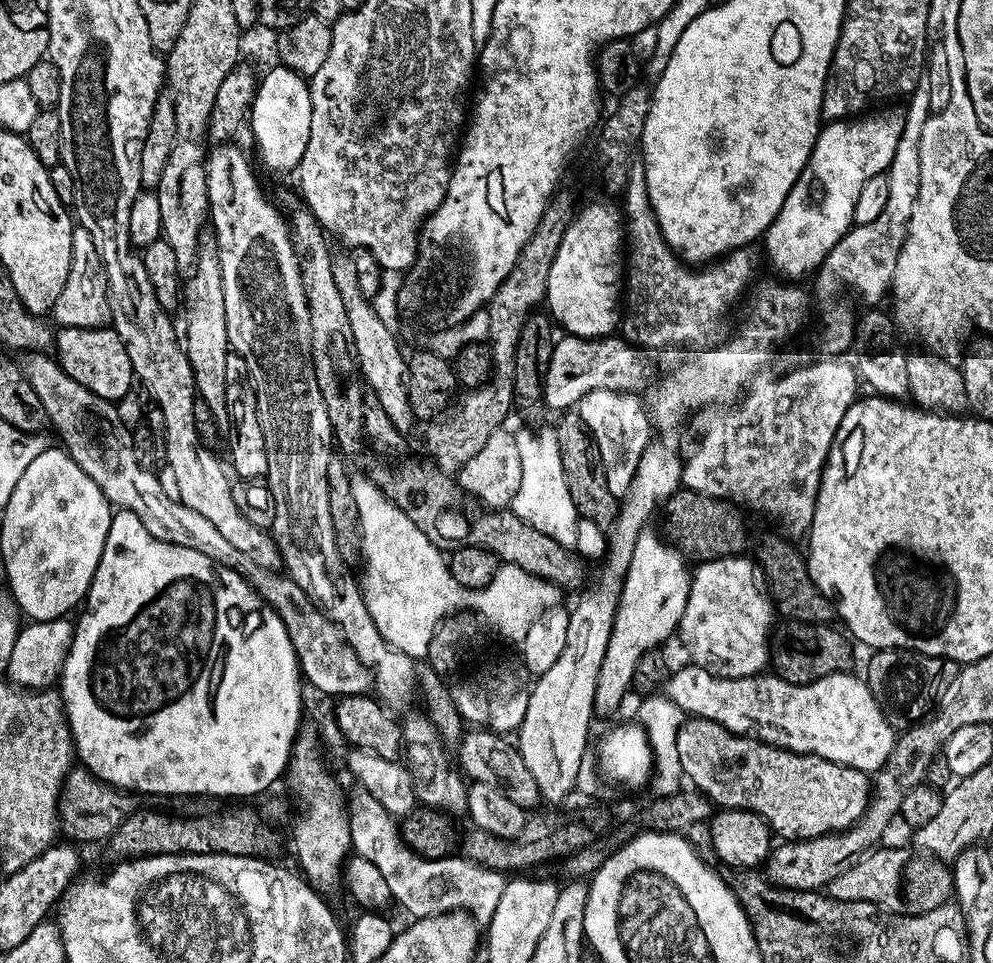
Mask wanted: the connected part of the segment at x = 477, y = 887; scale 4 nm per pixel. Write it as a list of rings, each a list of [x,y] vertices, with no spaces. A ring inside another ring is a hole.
[[[356,790],[353,796],[351,793],[348,825],[355,855],[378,866],[382,878],[386,878],[386,886],[390,886],[392,900],[400,903],[409,912],[409,917],[436,916],[440,912],[467,910],[477,921],[487,922],[492,919],[498,898],[502,898],[505,873],[484,868],[473,860],[465,860],[460,854],[449,854],[433,860],[419,856],[405,844],[404,837],[400,835],[397,817],[391,816],[386,806],[374,798],[374,794],[363,790]]]

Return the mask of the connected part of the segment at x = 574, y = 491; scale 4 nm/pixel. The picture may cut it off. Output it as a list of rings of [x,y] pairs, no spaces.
[[[568,410],[561,416],[564,417],[555,421],[554,427],[562,458],[562,474],[566,474],[566,490],[570,490],[570,498],[574,498],[576,515],[581,520],[589,520],[607,530],[616,520],[620,500],[610,494],[610,485],[606,483],[606,466],[602,466],[602,454],[598,454],[598,446],[586,422],[582,422],[579,411]]]

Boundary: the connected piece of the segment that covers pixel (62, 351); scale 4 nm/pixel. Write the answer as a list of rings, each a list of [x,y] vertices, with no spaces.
[[[61,327],[54,336],[54,356],[61,369],[100,398],[117,402],[130,392],[134,384],[132,363],[115,328]]]

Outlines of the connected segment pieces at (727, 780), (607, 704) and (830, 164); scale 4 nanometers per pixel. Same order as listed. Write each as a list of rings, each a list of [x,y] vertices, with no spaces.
[[[699,718],[685,719],[684,724],[677,732],[677,748],[683,775],[686,777],[687,783],[692,783],[689,785],[695,791],[703,792],[712,801],[713,805],[720,808],[745,808],[754,814],[758,814],[767,822],[773,833],[784,842],[790,840],[809,840],[827,832],[843,832],[851,824],[857,824],[860,821],[862,814],[868,808],[868,801],[874,795],[874,784],[867,772],[863,772],[857,768],[851,768],[845,764],[839,764],[838,762],[830,762],[821,756],[807,756],[805,752],[787,752],[785,748],[776,748],[774,745],[766,743],[765,740],[758,740],[754,736],[740,736],[737,732],[726,730],[726,726],[722,726],[713,720],[702,720]]]
[[[645,530],[638,542],[634,542],[634,558],[630,558],[630,570],[626,570],[610,642],[606,646],[606,658],[602,658],[602,666],[598,670],[594,694],[597,713],[612,712],[623,702],[628,688],[633,687],[632,679],[638,666],[638,658],[659,649],[660,643],[671,636],[673,638],[679,629],[692,586],[690,568],[684,563],[684,553],[667,539],[659,540],[652,530]]]
[[[880,106],[875,110],[865,111],[855,118],[834,120],[821,127],[818,138],[814,142],[814,150],[798,182],[794,182],[786,202],[782,202],[782,210],[778,210],[778,218],[774,218],[774,222],[762,237],[764,252],[768,255],[773,270],[781,272],[776,274],[796,282],[799,281],[799,276],[804,276],[807,272],[815,273],[823,265],[830,250],[834,250],[837,242],[853,227],[854,202],[858,202],[862,185],[869,178],[887,173],[890,162],[894,158],[894,150],[898,150],[898,138],[902,138],[905,109],[892,107],[896,106]]]

